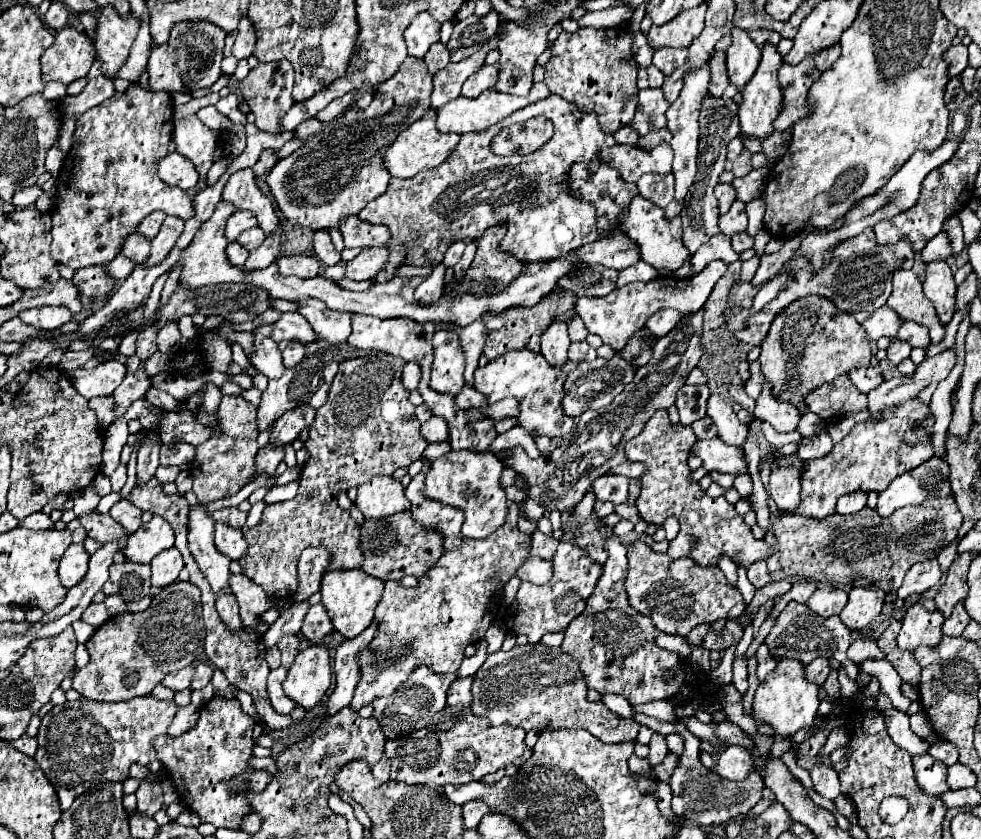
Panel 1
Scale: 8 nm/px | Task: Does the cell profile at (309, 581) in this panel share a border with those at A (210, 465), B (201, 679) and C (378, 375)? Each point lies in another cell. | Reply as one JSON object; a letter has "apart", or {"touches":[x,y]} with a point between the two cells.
{"A":"apart","B":"apart","C":{"touches":[300,558]}}

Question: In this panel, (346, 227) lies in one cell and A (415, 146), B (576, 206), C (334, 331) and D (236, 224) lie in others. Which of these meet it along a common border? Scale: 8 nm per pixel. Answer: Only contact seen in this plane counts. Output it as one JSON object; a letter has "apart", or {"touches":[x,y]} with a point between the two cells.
{"A":"apart","B":{"touches":[377,224]},"C":"apart","D":"apart"}

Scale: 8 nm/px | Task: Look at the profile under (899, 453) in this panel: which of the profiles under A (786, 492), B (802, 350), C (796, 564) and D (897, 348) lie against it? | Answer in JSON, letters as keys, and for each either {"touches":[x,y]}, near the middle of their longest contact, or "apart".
{"A":{"touches":[800,492]},"B":"apart","C":{"touches":[814,517]},"D":"apart"}

